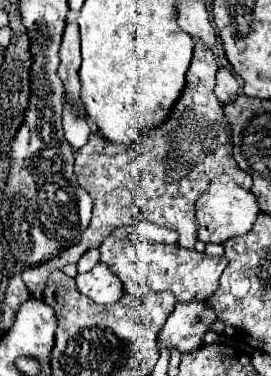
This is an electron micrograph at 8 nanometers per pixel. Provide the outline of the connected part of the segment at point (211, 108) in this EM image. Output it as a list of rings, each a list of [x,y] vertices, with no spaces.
[[[196,41],[184,93],[174,105],[172,117],[168,117],[164,127],[160,125],[146,137],[146,141],[134,145],[112,145],[110,141],[96,137],[96,133],[90,135],[88,143],[76,153],[74,171],[80,185],[94,201],[92,221],[82,233],[78,245],[62,251],[52,261],[22,271],[22,281],[32,297],[42,297],[50,273],[64,269],[68,263],[76,263],[88,249],[100,247],[116,227],[134,225],[138,221],[164,225],[178,231],[180,247],[190,249],[196,243],[194,203],[208,187],[208,181],[218,175],[230,175],[240,187],[252,187],[252,177],[240,171],[232,157],[228,121],[224,121],[222,103],[214,95],[216,69],[218,61],[212,49],[204,41]]]

